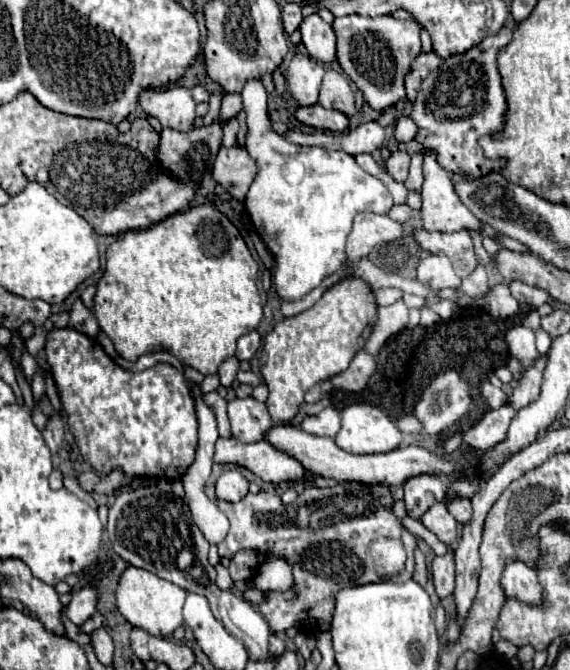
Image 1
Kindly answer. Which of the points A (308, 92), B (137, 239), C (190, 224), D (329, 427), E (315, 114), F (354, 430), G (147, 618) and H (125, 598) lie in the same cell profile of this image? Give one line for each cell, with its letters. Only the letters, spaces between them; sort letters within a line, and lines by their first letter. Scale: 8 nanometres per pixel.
A
B C
D
E
F
G H

